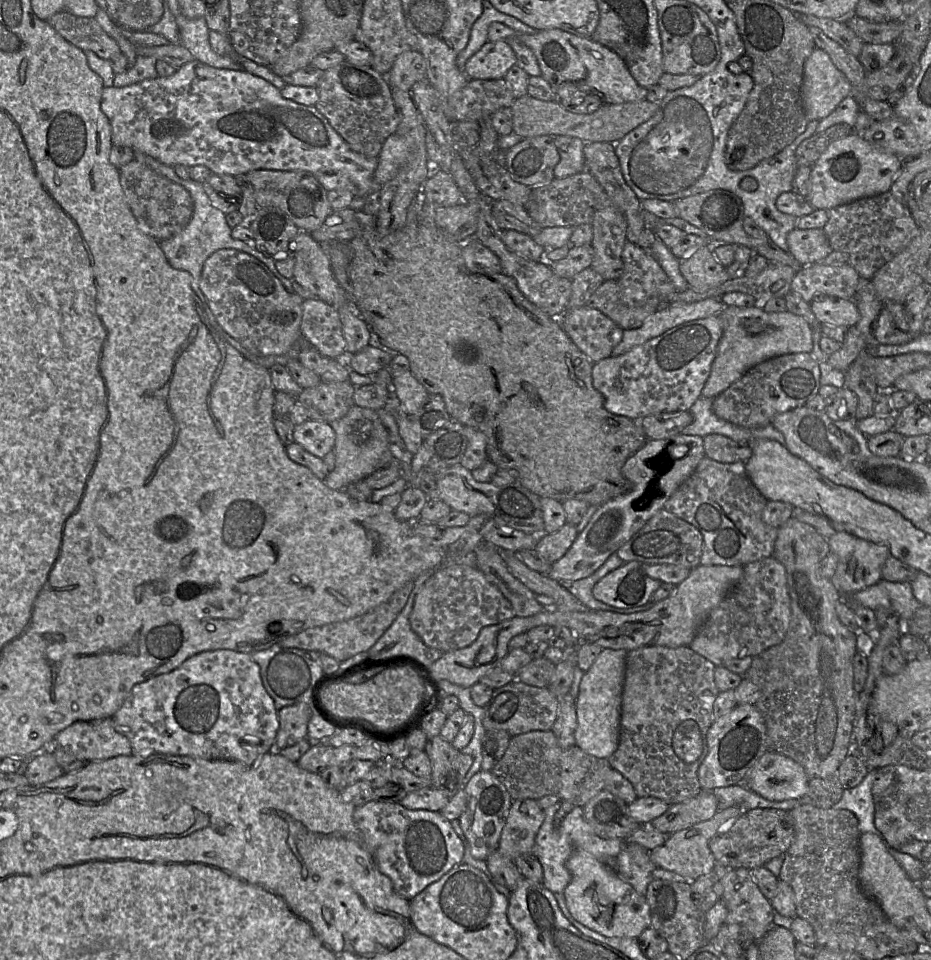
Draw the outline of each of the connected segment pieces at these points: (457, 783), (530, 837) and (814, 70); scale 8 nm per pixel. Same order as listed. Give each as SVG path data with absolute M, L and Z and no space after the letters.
M441 735L428 739L425 747L432 767L431 786L449 798L462 789L462 783L473 764L473 757L454 748Z
M514 800L500 837L498 850L514 861L517 857L531 854L536 835L545 820L538 800Z
M816 48L804 65L801 96L807 120L820 121L831 114L844 98L852 96L852 86L829 55L822 49Z

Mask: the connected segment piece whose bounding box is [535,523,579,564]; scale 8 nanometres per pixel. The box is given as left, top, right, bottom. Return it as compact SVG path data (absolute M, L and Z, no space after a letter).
M565 523L554 533L543 533L535 547L538 555L553 564L558 561L569 550L578 536L576 526Z

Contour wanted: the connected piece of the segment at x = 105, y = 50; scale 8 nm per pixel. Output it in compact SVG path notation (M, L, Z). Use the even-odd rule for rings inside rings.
M61 11L47 22L69 43L83 51L91 50L102 59L110 60L122 53L116 40L101 28L95 17L75 16Z

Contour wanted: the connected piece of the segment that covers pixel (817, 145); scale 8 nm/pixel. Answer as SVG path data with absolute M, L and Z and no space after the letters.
M835 124L822 132L816 132L805 139L796 150L798 166L811 166L834 141L853 133L853 127L847 124Z

